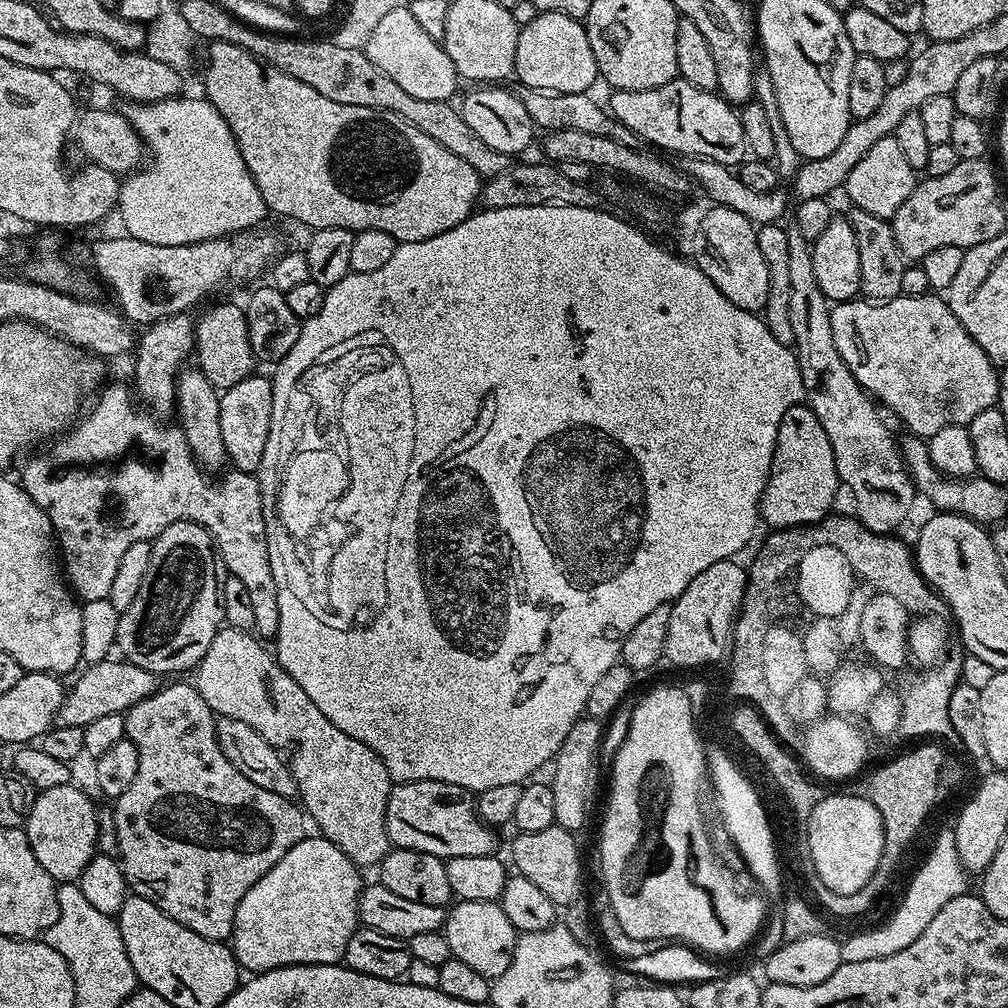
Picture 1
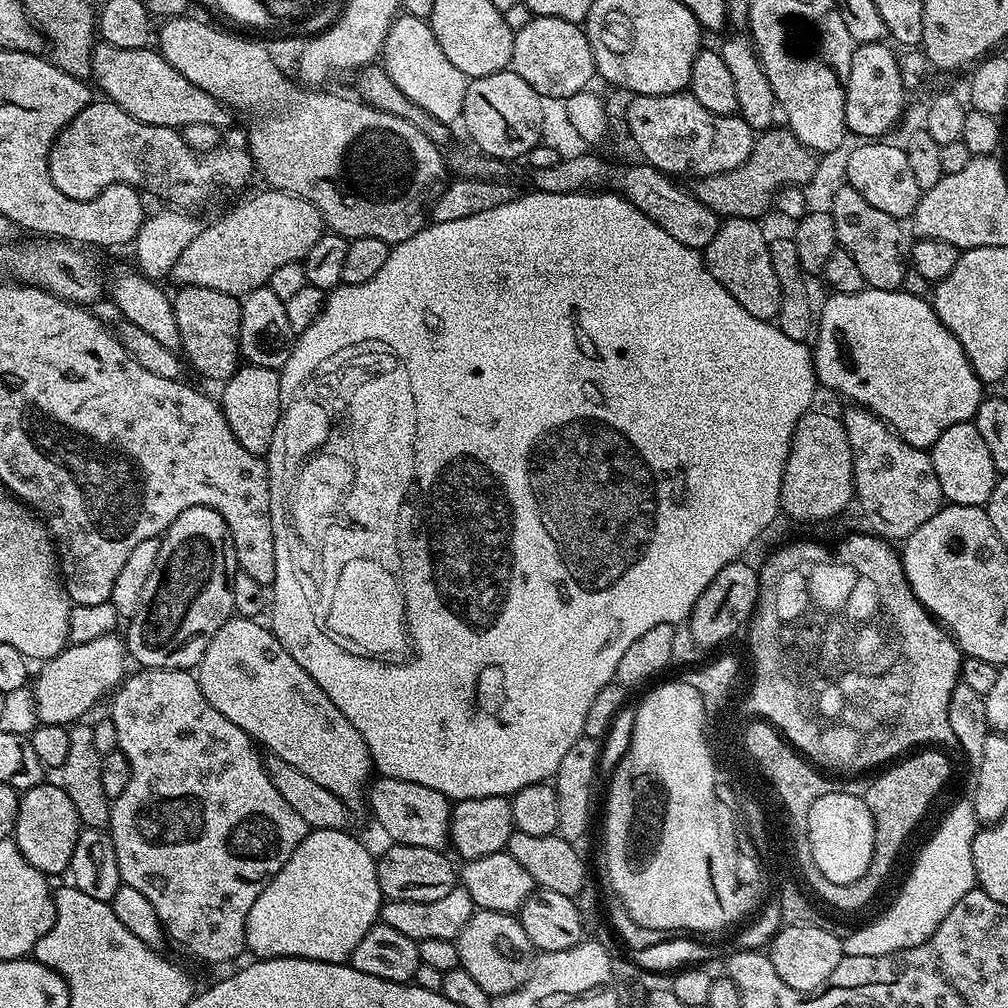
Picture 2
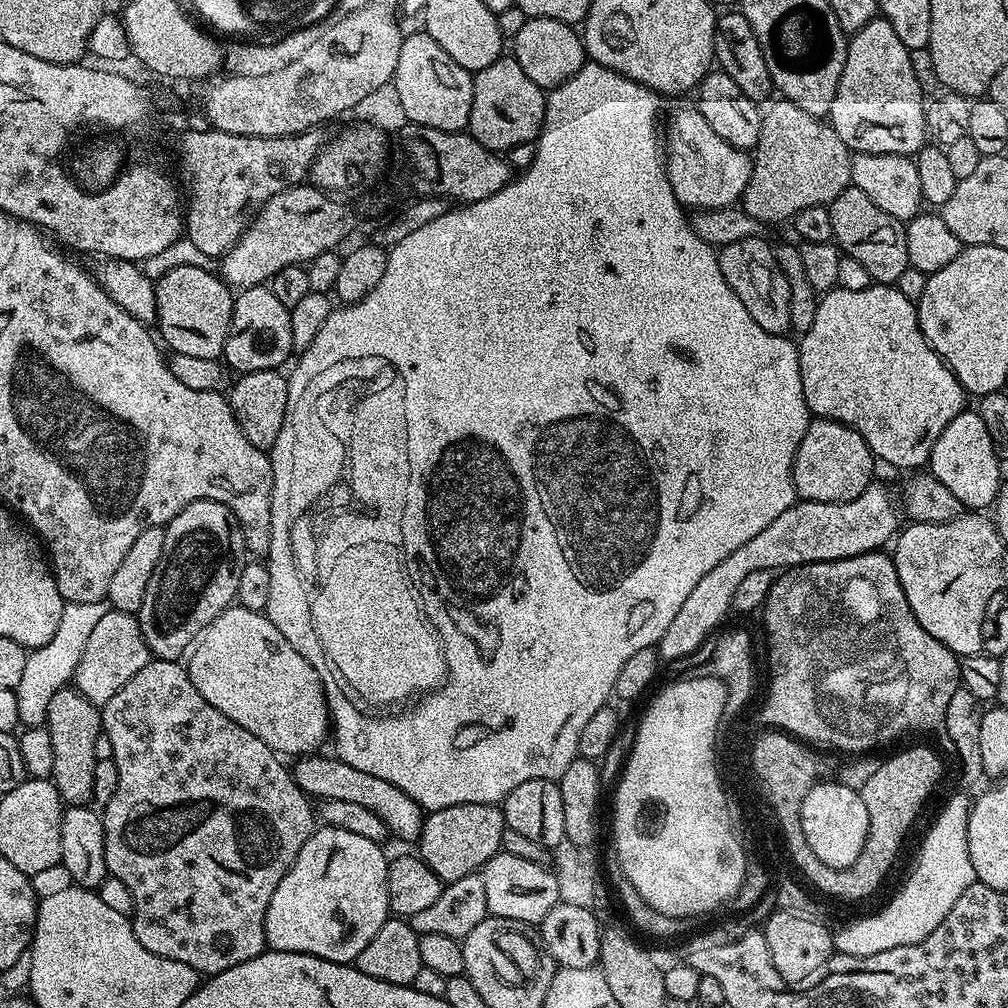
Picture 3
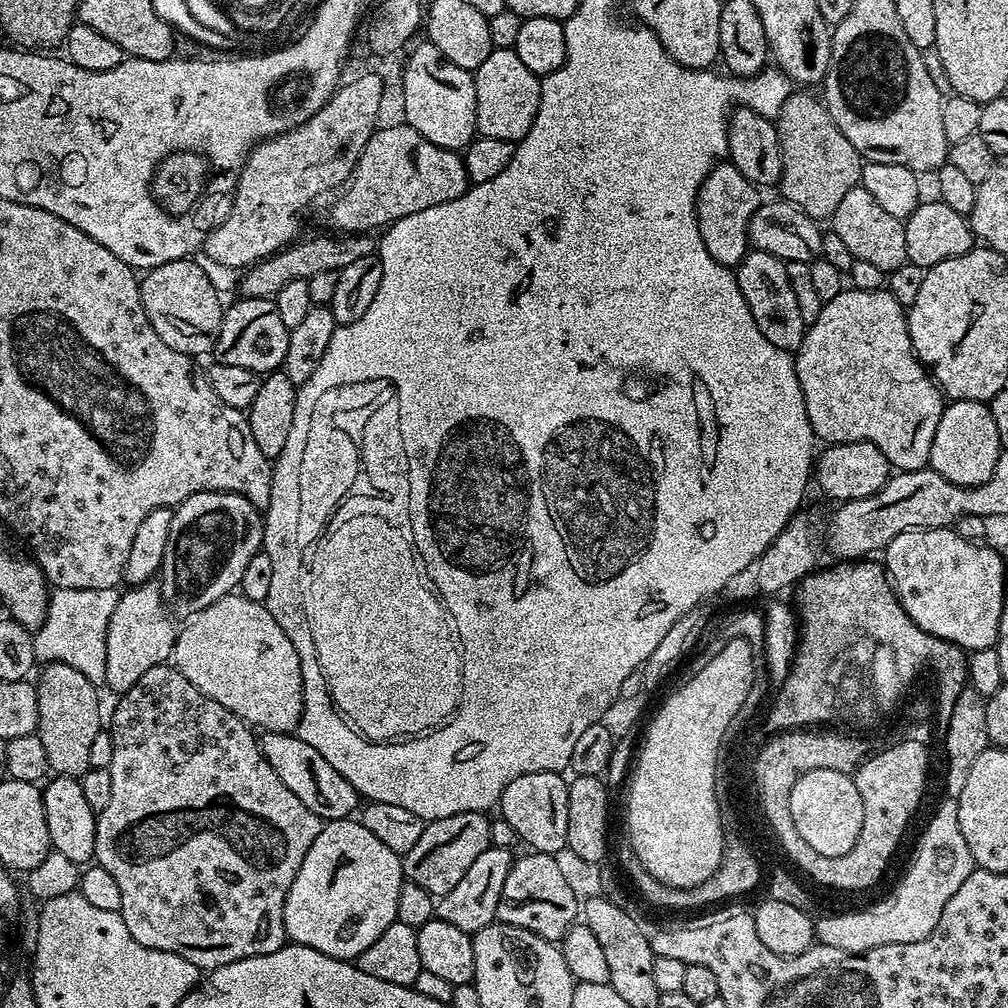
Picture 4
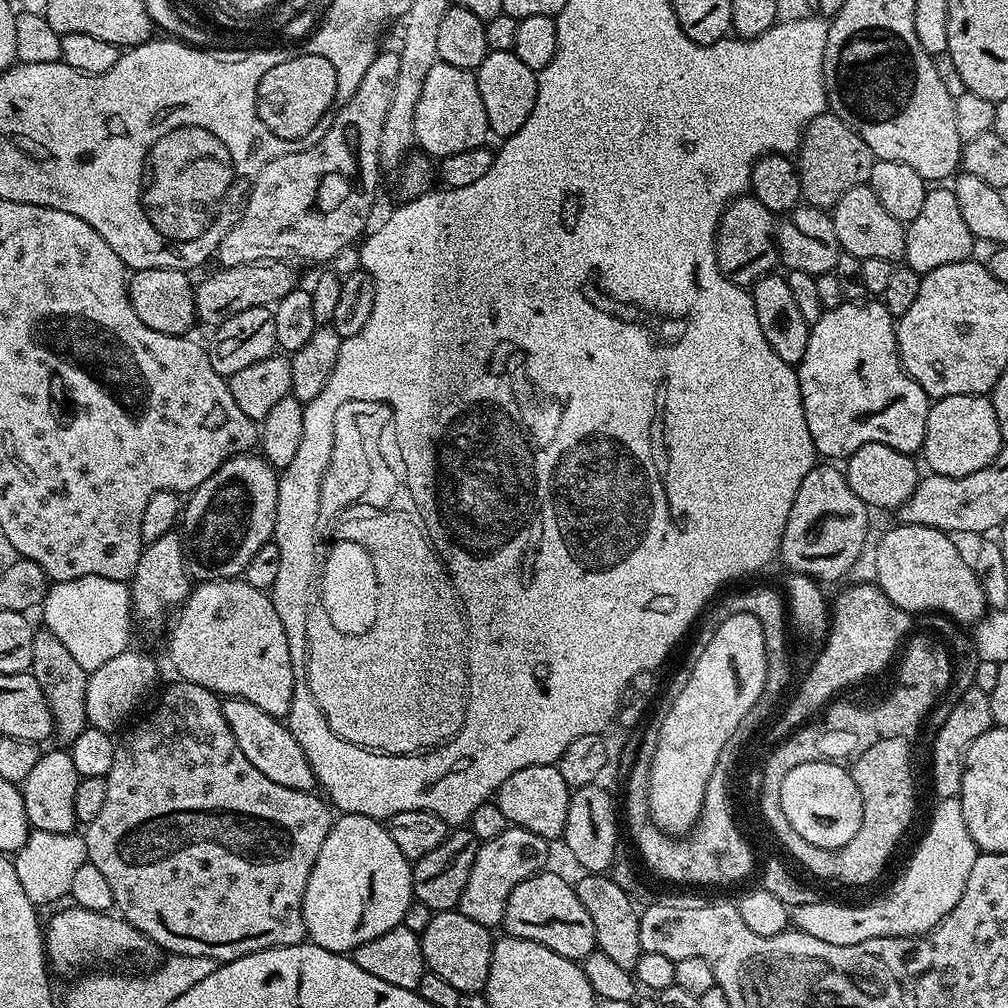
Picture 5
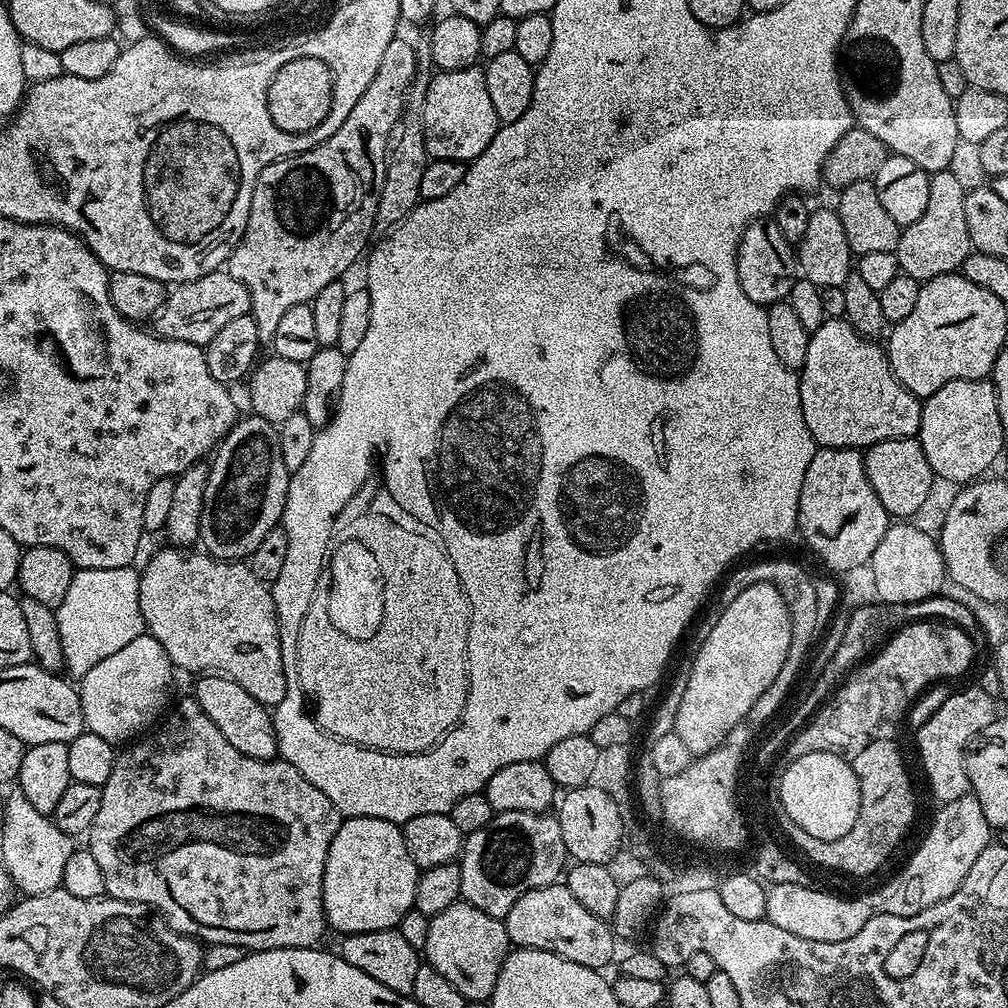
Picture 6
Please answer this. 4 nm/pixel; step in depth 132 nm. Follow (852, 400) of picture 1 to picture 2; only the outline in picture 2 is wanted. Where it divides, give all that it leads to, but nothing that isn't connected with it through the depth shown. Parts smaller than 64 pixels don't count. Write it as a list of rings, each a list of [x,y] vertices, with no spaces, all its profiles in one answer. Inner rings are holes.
[[[850,406],[848,408],[845,413],[843,412],[842,419],[847,434],[847,441],[850,442],[853,491],[857,503],[859,504],[860,502],[860,512],[864,515],[865,522],[872,527],[869,529],[871,529],[875,535],[889,542],[903,542],[908,539],[910,534],[914,534],[914,530],[918,530],[918,526],[922,526],[922,522],[930,522],[930,518],[934,518],[934,514],[938,514],[938,510],[944,507],[946,503],[944,495],[942,494],[942,486],[938,486],[938,474],[934,474],[934,462],[932,461],[931,455],[929,455],[925,449],[910,446],[901,436],[893,432],[883,420],[879,420],[874,413],[859,406]]]

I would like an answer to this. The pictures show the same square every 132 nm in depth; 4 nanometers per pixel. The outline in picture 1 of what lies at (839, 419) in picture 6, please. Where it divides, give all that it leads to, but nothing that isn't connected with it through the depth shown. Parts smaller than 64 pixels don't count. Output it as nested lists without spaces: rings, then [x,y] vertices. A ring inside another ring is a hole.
[[[901,294],[895,296],[892,300],[883,302],[873,302],[867,298],[857,298],[837,303],[831,309],[834,343],[838,348],[838,353],[842,356],[843,362],[853,372],[854,378],[857,379],[865,392],[875,397],[885,409],[888,407],[908,427],[907,431],[909,433],[921,438],[938,434],[938,430],[942,430],[942,426],[954,426],[955,424],[967,426],[974,418],[974,414],[982,414],[982,410],[993,407],[1000,399],[1000,378],[997,365],[992,364],[990,358],[986,358],[982,346],[978,346],[978,342],[974,342],[974,338],[970,338],[970,334],[966,334],[962,322],[958,322],[958,318],[954,318],[954,310],[950,310],[947,299],[940,297],[939,300],[936,296],[939,295],[906,296]]]

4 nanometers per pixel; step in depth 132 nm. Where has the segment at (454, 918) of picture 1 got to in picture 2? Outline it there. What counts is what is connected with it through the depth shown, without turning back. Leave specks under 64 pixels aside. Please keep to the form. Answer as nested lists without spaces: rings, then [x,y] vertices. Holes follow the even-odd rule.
[[[473,911],[470,922],[456,937],[456,949],[460,959],[460,967],[486,990],[493,998],[505,996],[514,990],[523,988],[528,981],[530,965],[534,960],[534,949],[530,938],[526,938],[526,930],[522,930],[519,919],[506,912]]]

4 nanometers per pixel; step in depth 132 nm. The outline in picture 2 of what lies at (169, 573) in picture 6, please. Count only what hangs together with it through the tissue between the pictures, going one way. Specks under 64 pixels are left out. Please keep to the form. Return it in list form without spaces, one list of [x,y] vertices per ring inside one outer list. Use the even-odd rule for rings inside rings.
[[[233,618],[227,620],[210,638],[210,646],[206,646],[206,654],[202,654],[195,678],[200,684],[202,694],[206,694],[206,702],[218,710],[234,726],[238,726],[261,749],[271,755],[282,758],[282,762],[290,762],[294,770],[302,770],[306,778],[314,778],[318,786],[326,786],[336,797],[345,802],[361,799],[362,793],[369,787],[368,775],[373,775],[372,755],[358,730],[350,726],[346,714],[326,698],[322,686],[286,654],[286,650],[278,642],[271,627],[260,625],[256,618]]]

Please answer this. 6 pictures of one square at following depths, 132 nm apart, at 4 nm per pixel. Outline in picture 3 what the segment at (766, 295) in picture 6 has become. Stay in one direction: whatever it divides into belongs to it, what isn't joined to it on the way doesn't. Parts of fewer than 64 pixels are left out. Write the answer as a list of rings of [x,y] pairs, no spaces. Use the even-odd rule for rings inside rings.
[[[695,106],[680,108],[668,120],[662,132],[670,186],[688,210],[709,212],[715,208],[731,208],[743,197],[752,177],[752,156],[745,149],[730,146],[702,118]]]

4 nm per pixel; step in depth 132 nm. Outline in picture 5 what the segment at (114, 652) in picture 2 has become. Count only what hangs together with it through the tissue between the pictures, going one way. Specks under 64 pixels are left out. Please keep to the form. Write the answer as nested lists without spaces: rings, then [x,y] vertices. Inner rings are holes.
[[[173,530],[162,534],[162,538],[147,541],[146,547],[140,553],[138,566],[130,581],[132,589],[132,615],[148,628],[160,628],[168,611],[179,609],[188,599],[190,577],[184,568],[184,546],[179,531]]]

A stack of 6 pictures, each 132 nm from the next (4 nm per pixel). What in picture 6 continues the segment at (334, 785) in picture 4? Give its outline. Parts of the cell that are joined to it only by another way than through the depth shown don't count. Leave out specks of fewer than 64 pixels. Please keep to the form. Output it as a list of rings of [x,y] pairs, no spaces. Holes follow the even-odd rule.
[[[204,674],[199,677],[196,684],[194,698],[202,710],[206,710],[206,715],[210,717],[210,722],[222,730],[222,735],[226,737],[226,742],[234,746],[234,750],[242,750],[250,758],[259,760],[271,760],[277,755],[276,735],[269,709],[263,704],[259,704],[238,682],[234,682],[229,676],[219,674]]]

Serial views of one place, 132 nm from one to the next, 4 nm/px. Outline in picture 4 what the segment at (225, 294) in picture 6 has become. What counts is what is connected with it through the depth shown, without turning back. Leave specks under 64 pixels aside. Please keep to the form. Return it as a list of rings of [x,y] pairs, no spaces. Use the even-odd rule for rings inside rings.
[[[372,234],[331,235],[312,236],[309,240],[301,239],[299,242],[293,242],[272,256],[267,256],[265,260],[251,265],[241,275],[245,276],[240,280],[239,295],[244,298],[275,297],[276,292],[282,290],[282,286],[286,286],[286,282],[291,280],[308,281],[310,278],[314,278],[314,274],[322,274],[323,272],[338,273],[346,266],[350,266],[350,262],[356,261],[357,258],[373,255],[378,248],[377,237]]]

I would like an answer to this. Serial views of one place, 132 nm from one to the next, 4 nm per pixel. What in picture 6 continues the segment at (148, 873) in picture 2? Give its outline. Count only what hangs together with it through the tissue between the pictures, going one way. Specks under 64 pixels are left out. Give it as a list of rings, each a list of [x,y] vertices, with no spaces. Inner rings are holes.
[[[195,698],[180,700],[176,704],[176,709],[174,708],[175,704],[159,721],[158,726],[153,727],[147,735],[117,751],[114,770],[110,770],[110,778],[106,778],[100,789],[102,806],[98,806],[98,815],[86,833],[86,847],[94,854],[98,867],[102,869],[107,895],[116,900],[145,904],[149,910],[155,910],[163,916],[171,928],[187,936],[193,936],[205,945],[242,946],[248,952],[265,952],[275,948],[317,947],[324,932],[326,933],[322,898],[326,854],[330,850],[330,842],[334,842],[334,834],[338,834],[338,826],[342,819],[340,812],[334,806],[334,802],[330,802],[330,798],[326,798],[326,794],[322,794],[318,786],[306,782],[306,778],[302,778],[302,774],[298,774],[298,770],[294,770],[290,762],[279,758],[259,760],[242,754],[242,750],[234,750],[234,746],[226,742],[222,730],[218,730],[218,726],[210,722],[206,710],[198,706]]]

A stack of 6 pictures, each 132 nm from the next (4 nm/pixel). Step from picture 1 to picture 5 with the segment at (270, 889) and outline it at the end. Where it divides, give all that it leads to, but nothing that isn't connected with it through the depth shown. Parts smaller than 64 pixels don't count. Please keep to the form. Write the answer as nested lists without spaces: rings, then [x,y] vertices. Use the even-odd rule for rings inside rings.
[[[340,814],[332,821],[330,834],[326,834],[326,842],[322,842],[322,850],[318,850],[318,858],[314,862],[314,870],[310,870],[310,878],[306,882],[306,894],[302,902],[302,914],[304,915],[304,930],[307,939],[313,944],[322,946],[331,952],[341,954],[351,953],[353,948],[362,946],[362,942],[370,942],[370,938],[378,938],[378,934],[386,934],[386,930],[394,930],[401,927],[404,915],[408,907],[414,902],[412,894],[412,864],[404,857],[402,850],[398,850],[398,842],[388,832],[387,827],[381,821],[363,816],[362,814]]]

